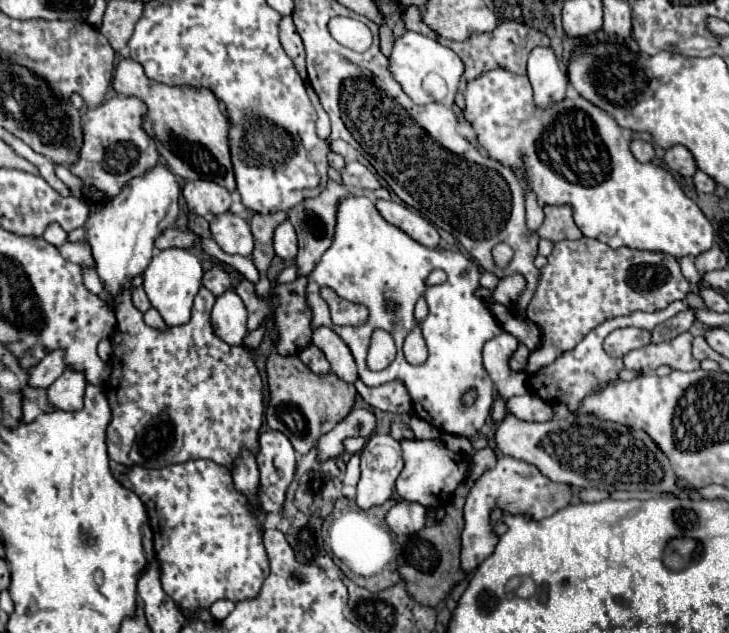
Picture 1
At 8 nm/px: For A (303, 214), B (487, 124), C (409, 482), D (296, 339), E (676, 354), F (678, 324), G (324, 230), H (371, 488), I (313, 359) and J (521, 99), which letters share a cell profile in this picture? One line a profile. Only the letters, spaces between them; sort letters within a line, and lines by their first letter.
A G
B J
C
D
E
F
H
I

